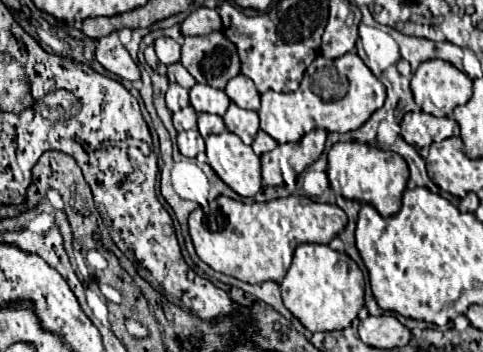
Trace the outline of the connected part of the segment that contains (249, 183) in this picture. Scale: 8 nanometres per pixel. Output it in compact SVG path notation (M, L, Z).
M225 130L223 134L211 134L205 138L207 162L215 174L239 196L255 196L261 190L259 156L251 146Z

